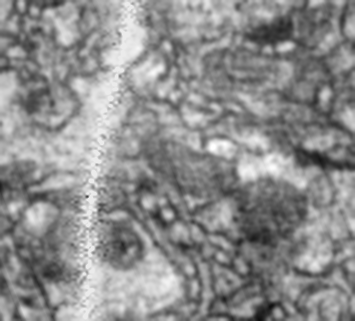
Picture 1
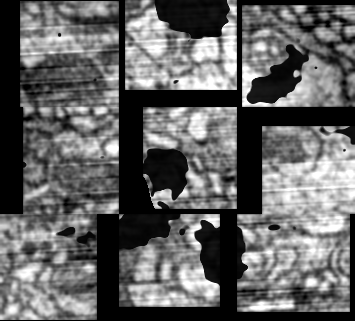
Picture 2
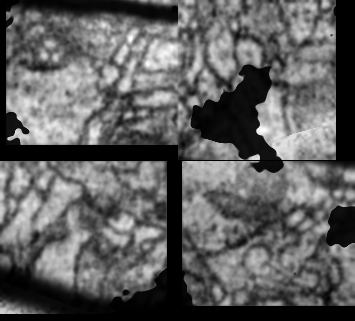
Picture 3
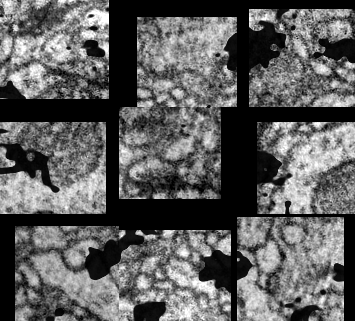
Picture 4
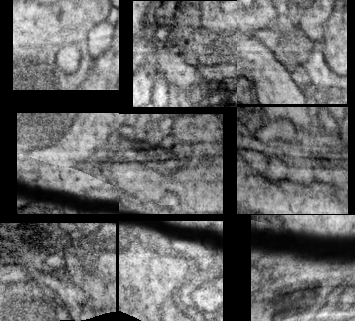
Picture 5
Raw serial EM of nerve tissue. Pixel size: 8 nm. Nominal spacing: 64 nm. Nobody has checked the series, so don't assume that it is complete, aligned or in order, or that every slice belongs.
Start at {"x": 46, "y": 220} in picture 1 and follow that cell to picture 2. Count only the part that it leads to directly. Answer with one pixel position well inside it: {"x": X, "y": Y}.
{"x": 200, "y": 122}

